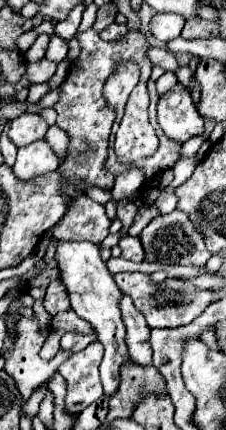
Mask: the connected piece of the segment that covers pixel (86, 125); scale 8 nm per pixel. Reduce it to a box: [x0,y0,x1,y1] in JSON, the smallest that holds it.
[54,28,152,208]

